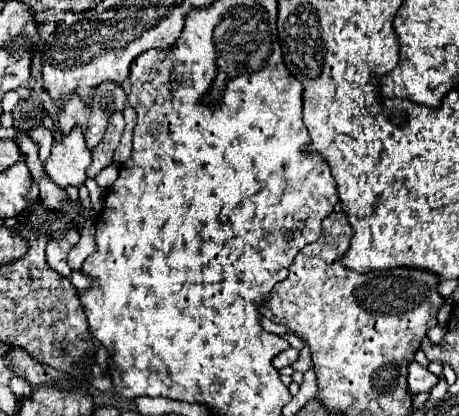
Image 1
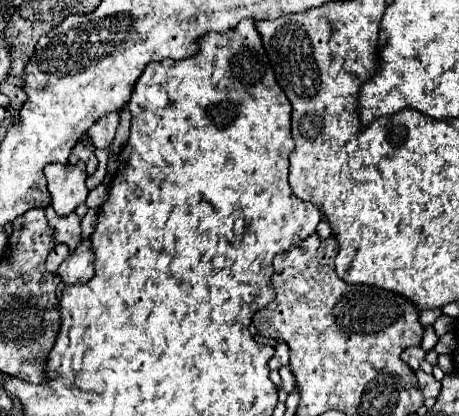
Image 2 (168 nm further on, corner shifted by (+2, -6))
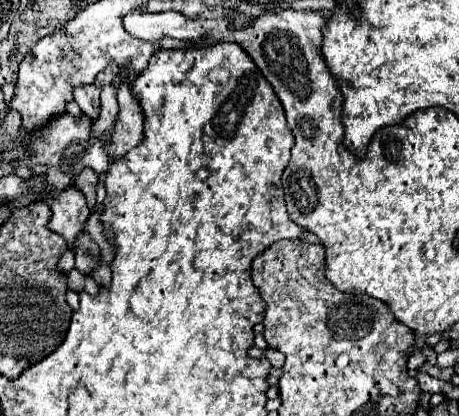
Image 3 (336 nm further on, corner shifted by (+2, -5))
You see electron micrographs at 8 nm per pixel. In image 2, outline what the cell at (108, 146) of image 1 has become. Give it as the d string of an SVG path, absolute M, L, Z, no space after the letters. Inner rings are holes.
M119 113L105 115L105 119L97 119L97 123L93 123L93 127L87 131L93 141L93 147L107 149L115 137L117 125L119 125Z

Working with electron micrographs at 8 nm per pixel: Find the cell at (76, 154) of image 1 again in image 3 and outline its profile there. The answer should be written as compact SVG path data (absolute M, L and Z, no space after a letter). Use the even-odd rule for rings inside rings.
M69 186L53 194L51 212L53 216L49 220L49 228L61 234L67 242L73 242L73 238L83 230L85 220L91 214L85 196L75 186Z

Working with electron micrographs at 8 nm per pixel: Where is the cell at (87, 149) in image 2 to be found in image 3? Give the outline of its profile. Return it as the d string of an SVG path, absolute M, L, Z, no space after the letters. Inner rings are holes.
M83 168L77 178L75 178L75 186L85 194L87 204L93 208L95 206L95 186L97 186L97 174L93 174L91 168Z

